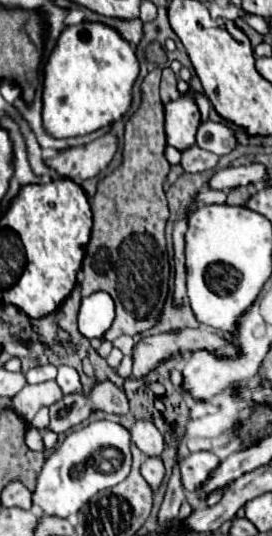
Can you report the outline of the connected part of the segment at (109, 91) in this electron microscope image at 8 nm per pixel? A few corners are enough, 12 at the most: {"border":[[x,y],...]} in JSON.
{"border":[[104,24],[62,30],[44,66],[52,138],[120,120],[136,48]]}

